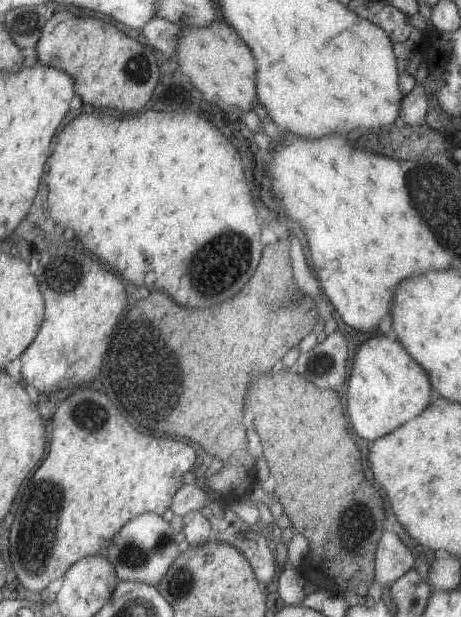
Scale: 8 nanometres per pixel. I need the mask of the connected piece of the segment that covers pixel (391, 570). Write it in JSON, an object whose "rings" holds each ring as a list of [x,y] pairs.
{"rings":[[[381,533],[375,554],[373,581],[376,581],[381,589],[384,585],[390,586],[401,575],[414,568],[413,555],[395,533]]]}

